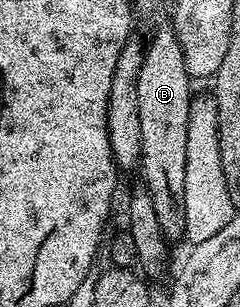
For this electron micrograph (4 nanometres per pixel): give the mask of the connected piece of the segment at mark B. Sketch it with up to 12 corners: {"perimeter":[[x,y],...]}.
{"perimeter":[[175,29],[137,74],[138,171],[167,238],[187,226],[193,77]]}

